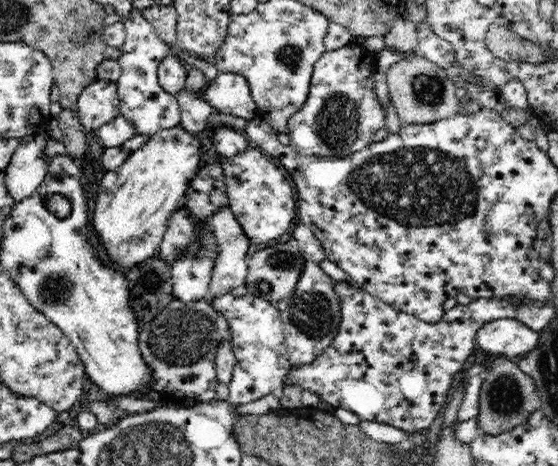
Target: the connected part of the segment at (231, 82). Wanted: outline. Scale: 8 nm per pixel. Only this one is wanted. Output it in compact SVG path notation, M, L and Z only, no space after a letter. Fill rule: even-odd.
M219 72L216 77L210 80L207 91L199 95L202 101L205 101L211 108L215 108L219 113L234 115L247 121L257 119L256 104L254 103L251 87L243 74Z

